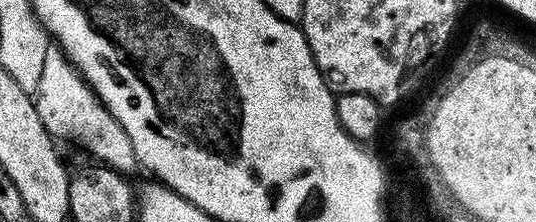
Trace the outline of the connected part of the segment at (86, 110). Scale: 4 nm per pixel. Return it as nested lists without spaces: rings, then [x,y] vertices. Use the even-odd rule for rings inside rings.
[[[50,44],[44,55],[40,87],[32,96],[40,123],[44,123],[51,137],[59,142],[83,145],[94,156],[91,158],[95,162],[109,165],[123,175],[130,175],[133,169],[139,168],[132,139],[128,139],[124,127],[120,127],[120,123],[107,111],[106,104],[95,95],[94,88],[82,78],[76,66],[66,58],[66,52],[57,44]]]

